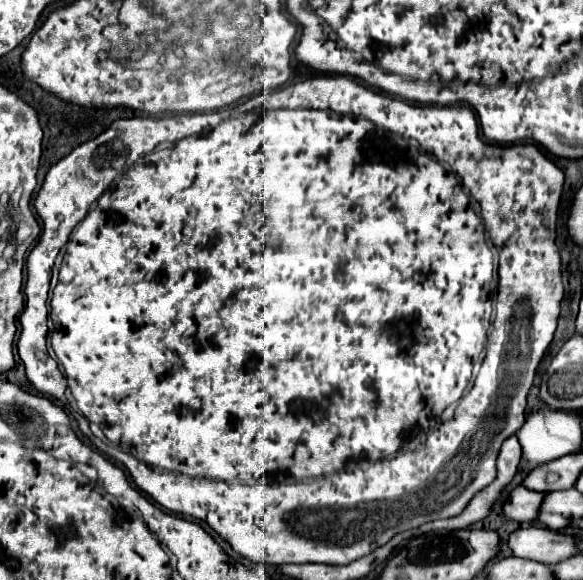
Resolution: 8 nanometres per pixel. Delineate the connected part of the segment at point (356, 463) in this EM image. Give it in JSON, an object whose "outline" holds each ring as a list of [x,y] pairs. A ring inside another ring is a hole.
{"outline":[[[319,76],[284,86],[281,90],[261,92],[245,102],[243,114],[231,110],[229,118],[223,118],[223,109],[220,109],[208,114],[147,114],[147,118],[135,116],[117,120],[103,134],[77,146],[69,156],[51,166],[41,192],[35,196],[33,206],[43,220],[43,234],[27,258],[27,302],[19,318],[21,338],[17,342],[17,350],[25,364],[29,382],[41,394],[67,402],[65,390],[69,382],[79,410],[87,416],[86,419],[79,413],[73,414],[79,429],[93,439],[90,422],[99,424],[107,440],[125,452],[111,448],[111,444],[103,444],[99,438],[95,438],[97,442],[93,444],[107,456],[121,462],[129,470],[137,488],[149,494],[163,508],[205,520],[239,556],[251,562],[349,564],[351,560],[367,556],[377,546],[383,546],[399,532],[417,528],[437,518],[457,516],[473,494],[495,478],[499,448],[507,436],[515,434],[523,426],[527,392],[533,384],[535,368],[551,344],[559,320],[563,284],[561,258],[555,248],[555,222],[561,192],[563,172],[539,147],[535,144],[501,146],[483,140],[477,136],[475,116],[467,106],[418,106],[375,92],[347,76]],[[483,224],[487,224],[487,234],[499,252],[499,292],[495,314],[491,312],[495,280]],[[63,244],[67,244],[67,248],[59,270],[59,282],[53,290],[49,314],[47,299],[51,264],[55,264]],[[49,316],[53,320],[51,346],[65,370],[67,380],[63,380],[59,364],[55,364],[55,360],[47,354]],[[483,346],[485,360],[473,386],[467,388],[475,358],[481,354]],[[455,402],[457,408],[453,418],[441,420],[441,414]],[[147,464],[169,472],[155,472],[155,468],[147,468]]]}

